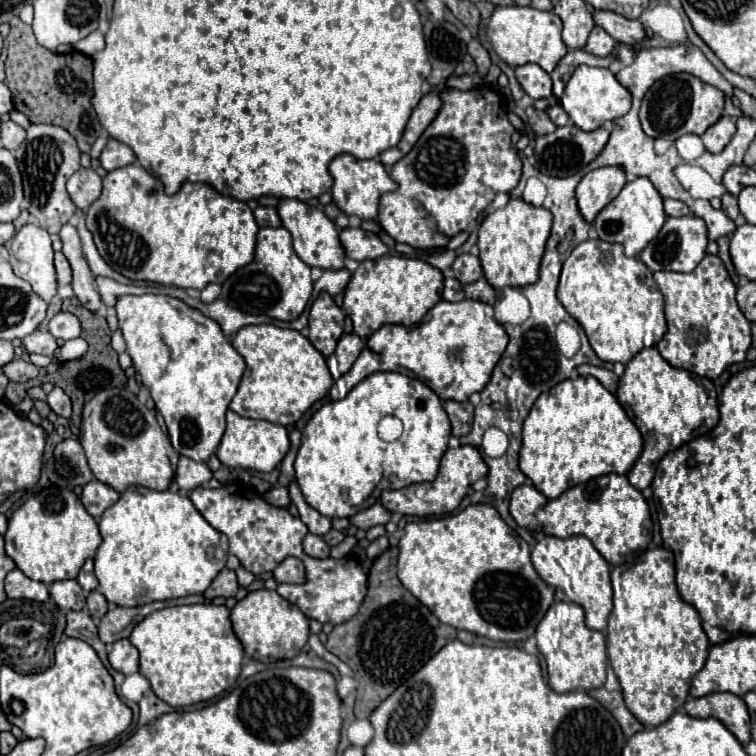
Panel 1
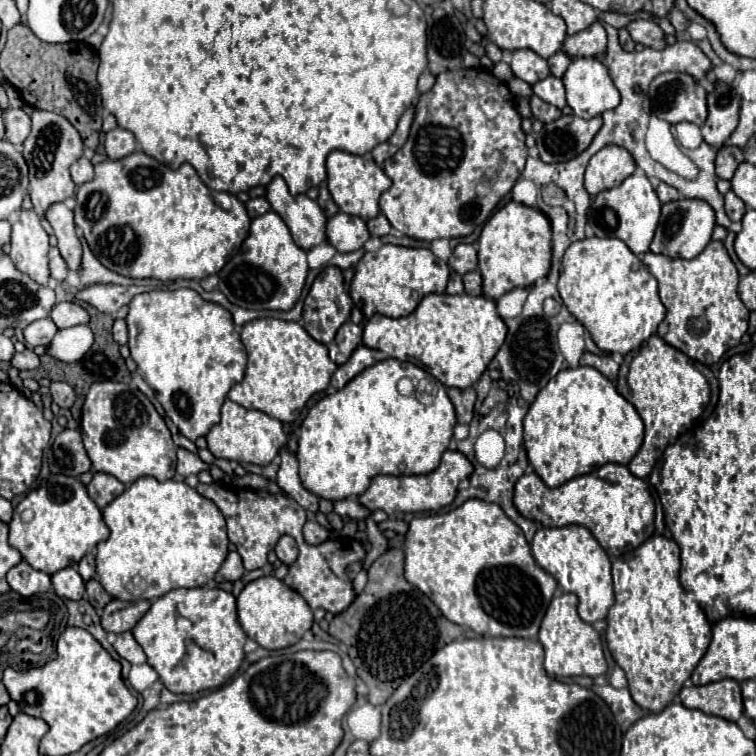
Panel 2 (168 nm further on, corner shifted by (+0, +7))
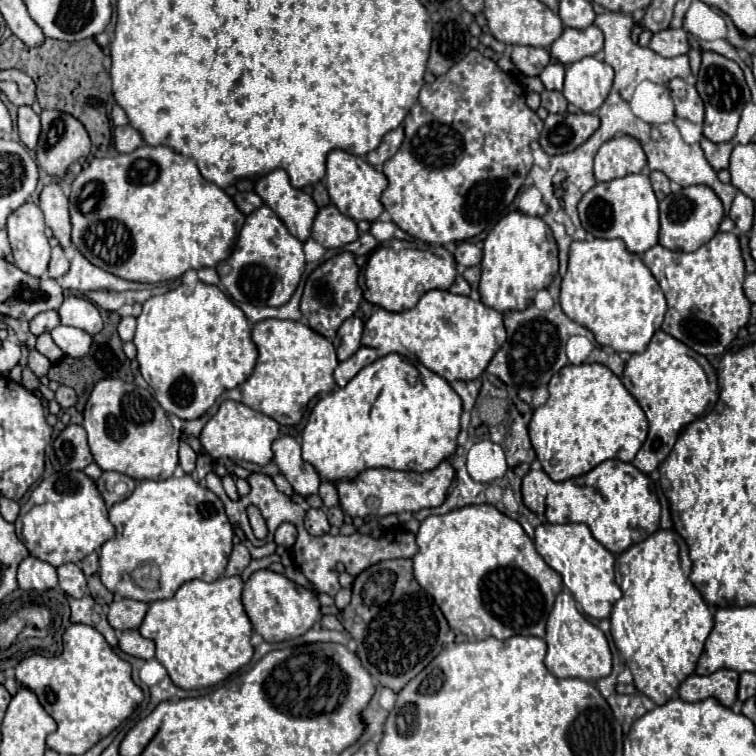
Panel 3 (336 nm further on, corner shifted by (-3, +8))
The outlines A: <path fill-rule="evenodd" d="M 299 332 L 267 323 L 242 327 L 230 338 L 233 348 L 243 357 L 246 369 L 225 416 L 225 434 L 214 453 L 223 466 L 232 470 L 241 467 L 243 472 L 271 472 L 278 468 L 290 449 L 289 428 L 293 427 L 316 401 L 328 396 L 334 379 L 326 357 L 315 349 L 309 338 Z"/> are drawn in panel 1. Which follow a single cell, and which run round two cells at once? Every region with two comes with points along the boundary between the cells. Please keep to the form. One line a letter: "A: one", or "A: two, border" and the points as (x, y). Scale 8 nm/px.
A: two, border (229, 410), (242, 416), (261, 418), (289, 427)

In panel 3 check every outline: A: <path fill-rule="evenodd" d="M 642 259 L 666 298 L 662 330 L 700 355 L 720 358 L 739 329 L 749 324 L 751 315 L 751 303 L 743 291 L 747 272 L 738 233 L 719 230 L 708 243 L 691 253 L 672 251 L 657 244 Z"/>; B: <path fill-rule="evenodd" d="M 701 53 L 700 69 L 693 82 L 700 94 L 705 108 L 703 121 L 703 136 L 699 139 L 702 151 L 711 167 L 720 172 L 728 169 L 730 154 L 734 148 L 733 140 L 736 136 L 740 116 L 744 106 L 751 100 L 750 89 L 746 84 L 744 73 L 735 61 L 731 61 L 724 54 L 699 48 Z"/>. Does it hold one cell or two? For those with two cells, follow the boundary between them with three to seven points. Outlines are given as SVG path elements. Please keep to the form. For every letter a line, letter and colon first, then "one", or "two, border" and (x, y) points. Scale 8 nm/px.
A: one
B: two, border (702, 136), (713, 142), (732, 142)

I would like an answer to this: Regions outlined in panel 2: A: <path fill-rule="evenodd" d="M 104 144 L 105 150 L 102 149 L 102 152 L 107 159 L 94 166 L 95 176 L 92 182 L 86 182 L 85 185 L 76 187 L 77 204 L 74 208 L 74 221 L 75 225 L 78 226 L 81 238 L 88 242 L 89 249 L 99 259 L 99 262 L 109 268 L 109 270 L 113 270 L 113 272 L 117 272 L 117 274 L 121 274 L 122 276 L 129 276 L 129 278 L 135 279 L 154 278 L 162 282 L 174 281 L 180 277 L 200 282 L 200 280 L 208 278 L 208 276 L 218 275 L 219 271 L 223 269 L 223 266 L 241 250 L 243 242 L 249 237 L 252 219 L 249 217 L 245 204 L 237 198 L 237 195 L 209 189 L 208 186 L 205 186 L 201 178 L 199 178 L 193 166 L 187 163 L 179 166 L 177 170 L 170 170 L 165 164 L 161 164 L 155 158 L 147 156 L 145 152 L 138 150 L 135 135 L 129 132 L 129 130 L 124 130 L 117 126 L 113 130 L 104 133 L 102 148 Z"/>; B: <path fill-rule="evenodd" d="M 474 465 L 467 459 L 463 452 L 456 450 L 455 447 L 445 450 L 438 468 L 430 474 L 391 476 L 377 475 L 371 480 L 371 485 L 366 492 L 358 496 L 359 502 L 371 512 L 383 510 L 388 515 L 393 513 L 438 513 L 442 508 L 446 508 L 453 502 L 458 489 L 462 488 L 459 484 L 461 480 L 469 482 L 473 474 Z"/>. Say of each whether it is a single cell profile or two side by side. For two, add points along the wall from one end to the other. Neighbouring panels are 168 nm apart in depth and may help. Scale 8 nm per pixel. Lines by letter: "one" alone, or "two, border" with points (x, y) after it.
A: two, border (137, 150), (119, 159), (107, 158)
B: one

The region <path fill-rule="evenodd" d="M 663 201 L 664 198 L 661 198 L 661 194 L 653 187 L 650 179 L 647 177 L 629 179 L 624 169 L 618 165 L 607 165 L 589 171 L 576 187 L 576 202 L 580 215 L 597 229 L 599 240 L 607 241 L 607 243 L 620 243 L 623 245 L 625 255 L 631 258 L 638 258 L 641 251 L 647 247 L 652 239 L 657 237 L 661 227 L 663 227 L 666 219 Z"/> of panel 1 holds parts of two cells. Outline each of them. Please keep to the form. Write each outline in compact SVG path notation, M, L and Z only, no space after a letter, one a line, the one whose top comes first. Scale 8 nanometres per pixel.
M607 165L589 171L576 187L580 215L592 223L599 211L619 195L628 181L628 175L618 165Z
M633 177L629 179L619 195L599 211L591 224L597 229L599 240L620 243L627 257L638 258L649 242L657 237L665 223L666 213L663 201L664 198L661 198L661 194L653 187L650 179Z

